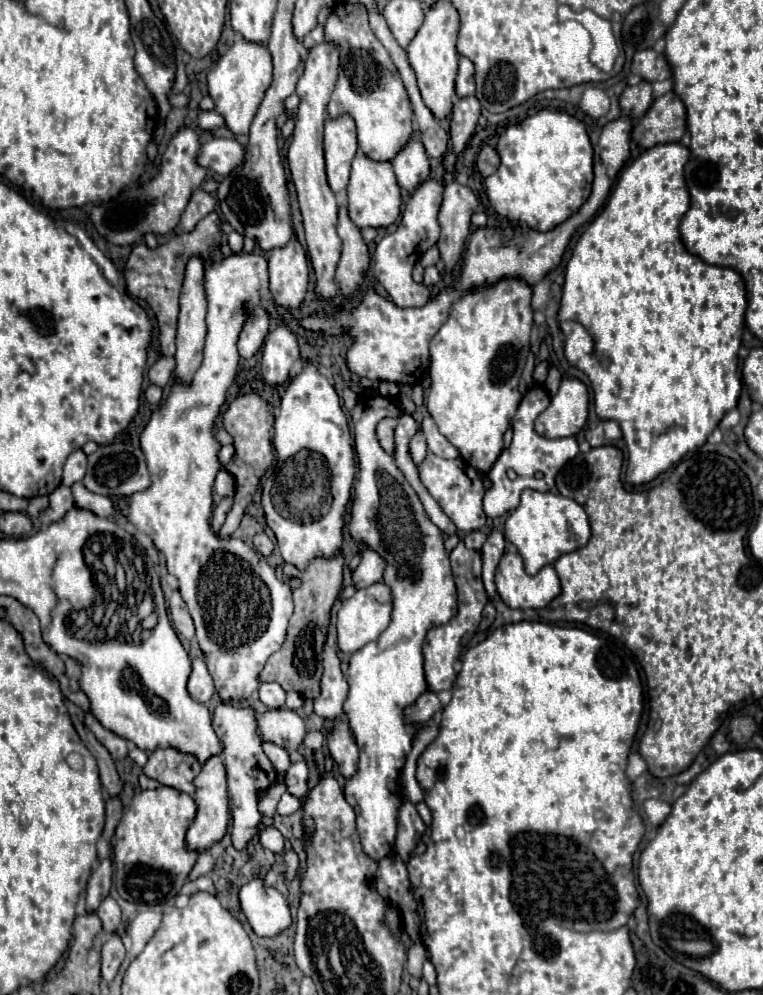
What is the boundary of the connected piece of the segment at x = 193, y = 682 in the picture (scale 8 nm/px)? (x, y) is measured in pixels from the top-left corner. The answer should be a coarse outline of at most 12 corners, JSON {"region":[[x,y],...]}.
{"region":[[204,658],[192,660],[188,692],[198,702],[214,696]]}

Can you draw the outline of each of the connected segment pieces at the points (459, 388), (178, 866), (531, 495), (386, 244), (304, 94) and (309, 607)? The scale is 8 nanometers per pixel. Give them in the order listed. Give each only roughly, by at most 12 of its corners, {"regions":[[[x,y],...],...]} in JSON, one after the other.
{"regions":[[[532,286],[468,290],[430,342],[428,412],[480,474],[522,400]],[[142,790],[112,838],[124,900],[160,904],[198,858],[196,802]],[[524,490],[504,536],[536,574],[590,540],[584,508]],[[430,178],[406,204],[396,232],[376,244],[374,274],[400,308],[420,308],[412,280],[420,252],[440,234],[444,184]],[[310,50],[288,166],[316,272],[318,298],[336,298],[342,242],[326,182],[322,132],[338,50]],[[316,558],[260,684],[320,694],[320,654],[344,558]]]}

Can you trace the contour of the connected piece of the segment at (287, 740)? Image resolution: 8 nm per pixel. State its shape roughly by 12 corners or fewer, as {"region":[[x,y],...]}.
{"region":[[288,708],[258,718],[262,740],[296,750],[304,720]]}

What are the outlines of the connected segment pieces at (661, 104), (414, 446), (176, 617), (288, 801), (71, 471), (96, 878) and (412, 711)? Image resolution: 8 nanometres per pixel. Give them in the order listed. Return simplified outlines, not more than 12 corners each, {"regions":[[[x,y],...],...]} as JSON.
{"regions":[[[674,92],[634,124],[640,148],[678,142],[686,106]],[[424,434],[410,440],[410,456],[416,466],[424,460],[428,446]],[[172,592],[168,610],[172,626],[188,640],[194,624],[180,592]],[[290,792],[282,794],[278,814],[290,816],[300,810],[300,800]],[[76,450],[64,464],[62,484],[72,486],[86,474],[86,454]],[[102,860],[86,890],[86,912],[110,894],[112,864]],[[426,690],[406,708],[406,720],[428,722],[442,708],[438,694]]]}

